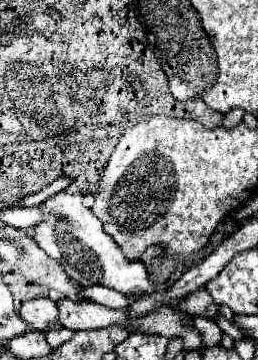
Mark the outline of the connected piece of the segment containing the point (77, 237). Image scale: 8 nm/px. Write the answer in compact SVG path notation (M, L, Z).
M61 191L41 203L43 221L35 227L35 243L55 259L71 279L81 285L105 285L119 293L153 293L153 285L143 263L129 263L117 243L103 231L99 219L83 203L81 191Z

